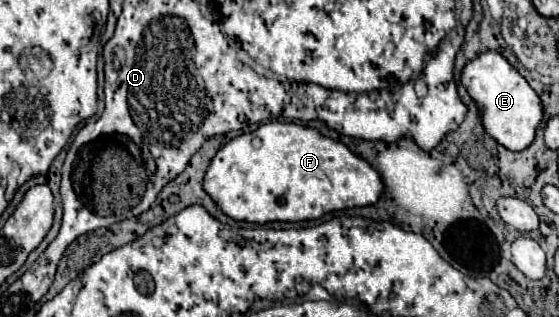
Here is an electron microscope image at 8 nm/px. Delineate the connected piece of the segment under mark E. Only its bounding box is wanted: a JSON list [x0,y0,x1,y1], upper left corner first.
[461,52,543,152]

